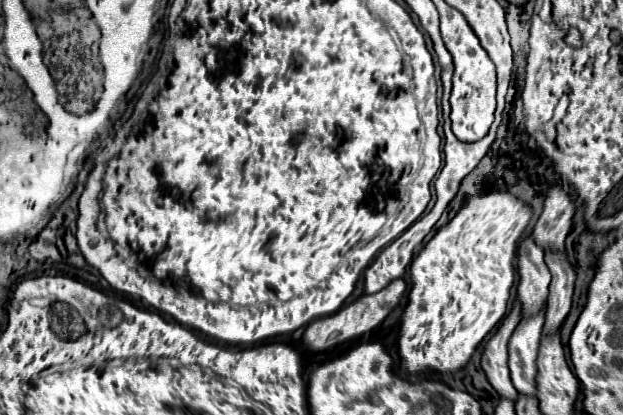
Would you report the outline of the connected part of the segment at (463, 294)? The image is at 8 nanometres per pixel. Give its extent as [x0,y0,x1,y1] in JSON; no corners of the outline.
[397,190,531,372]

